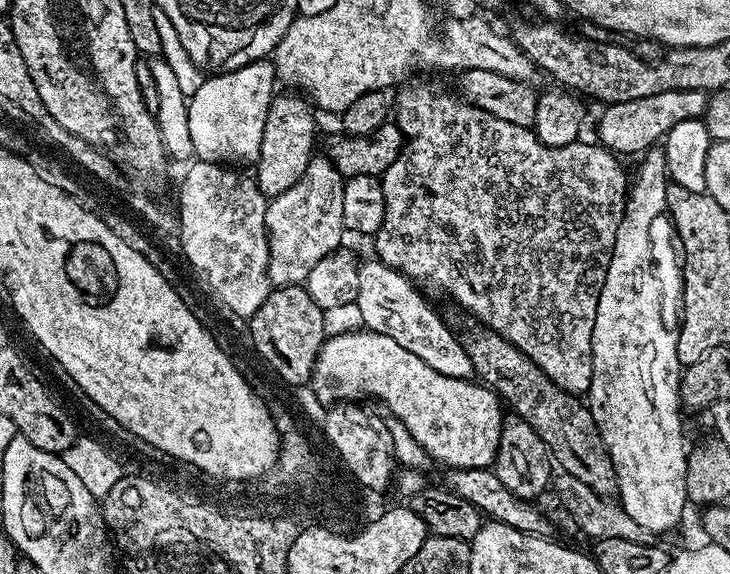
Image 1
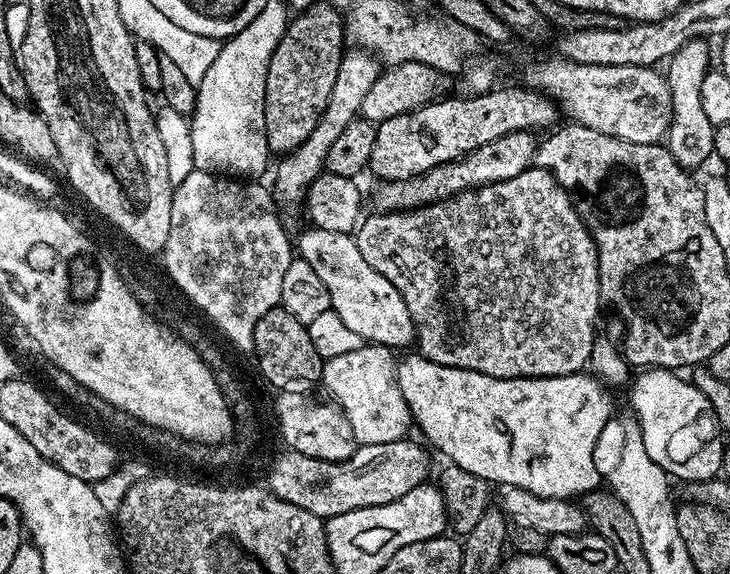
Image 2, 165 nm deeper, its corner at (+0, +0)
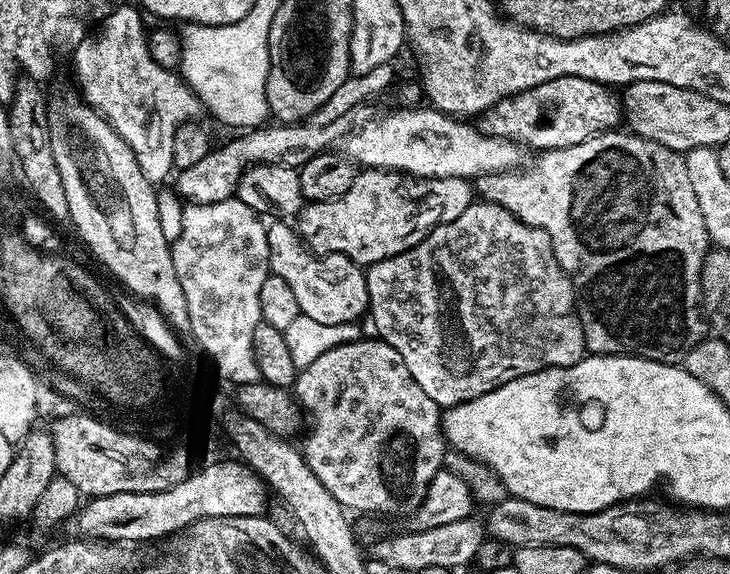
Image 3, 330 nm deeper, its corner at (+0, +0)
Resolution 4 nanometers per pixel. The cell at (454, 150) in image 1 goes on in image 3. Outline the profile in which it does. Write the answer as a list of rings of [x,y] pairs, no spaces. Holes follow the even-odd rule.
[[[473,202],[466,214],[458,214],[454,222],[440,224],[424,237],[418,246],[398,254],[394,258],[386,258],[377,264],[369,264],[366,268],[368,278],[368,307],[372,324],[376,327],[375,335],[384,340],[406,362],[410,374],[414,374],[414,382],[434,398],[441,409],[447,410],[458,404],[465,404],[486,395],[490,390],[502,388],[515,380],[522,380],[526,374],[547,372],[549,370],[570,370],[585,359],[584,331],[580,325],[580,314],[576,311],[576,290],[572,287],[572,279],[565,274],[558,258],[552,249],[552,240],[540,228],[531,228],[520,223],[517,216],[511,216],[502,206],[491,202]]]

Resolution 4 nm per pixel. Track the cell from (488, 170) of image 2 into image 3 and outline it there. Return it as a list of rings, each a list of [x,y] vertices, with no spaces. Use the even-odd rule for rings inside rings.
[[[360,170],[354,178],[354,186],[350,186],[346,194],[317,204],[305,203],[298,215],[298,231],[300,239],[315,255],[345,256],[355,264],[367,266],[386,258],[394,258],[418,246],[418,242],[422,242],[440,224],[449,224],[454,222],[454,218],[458,218],[458,214],[466,214],[473,202],[473,181],[462,176],[449,180],[425,180],[383,170]]]

